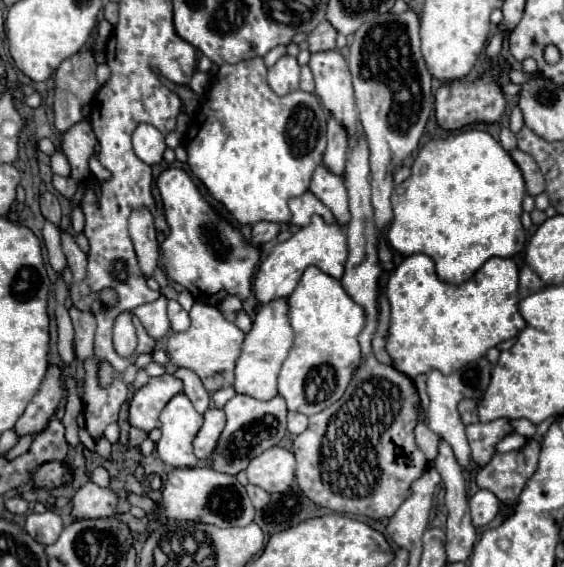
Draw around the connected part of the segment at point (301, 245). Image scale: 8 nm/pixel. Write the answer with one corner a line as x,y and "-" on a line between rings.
313,216
309,226
299,228
287,242
277,244
271,250
271,254
263,260
253,282
253,292
261,304
281,296
289,296
295,290
307,266
317,266
325,274
339,280
345,272
345,260
347,260
347,238
345,238
343,226
339,226
337,222
327,224
321,216

